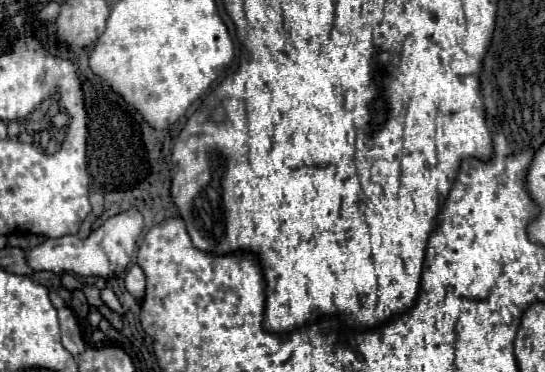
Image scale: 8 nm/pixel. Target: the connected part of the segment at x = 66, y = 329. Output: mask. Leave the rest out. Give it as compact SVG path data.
M69 307L59 309L59 325L61 325L61 343L63 347L73 355L81 355L81 351L85 351L85 341L83 341L83 333L81 327L73 315L73 311Z

